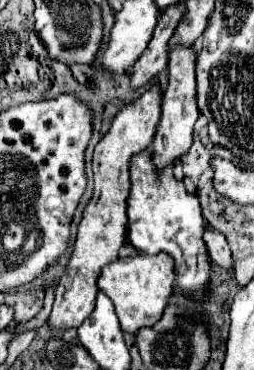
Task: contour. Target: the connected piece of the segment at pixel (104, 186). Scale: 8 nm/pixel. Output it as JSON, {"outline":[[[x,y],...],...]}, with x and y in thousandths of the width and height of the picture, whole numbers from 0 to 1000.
{"outline":[[[614,222],[591,243],[575,243],[551,265],[488,281],[425,362],[370,400],[370,524],[346,557],[323,573],[323,595],[307,605],[307,638],[291,654],[291,676],[276,708],[220,773],[220,811],[205,849],[189,859],[197,892],[220,903],[252,903],[276,886],[307,886],[370,838],[378,822],[378,757],[402,719],[465,703],[465,681],[496,654],[496,535],[504,535],[504,438],[528,416],[559,411],[598,389],[638,286],[646,243]]]}

